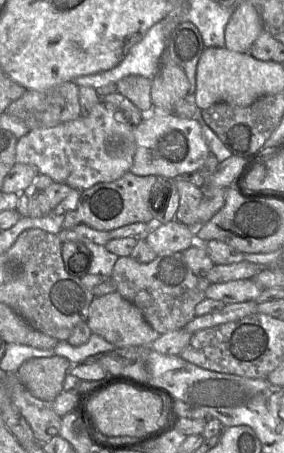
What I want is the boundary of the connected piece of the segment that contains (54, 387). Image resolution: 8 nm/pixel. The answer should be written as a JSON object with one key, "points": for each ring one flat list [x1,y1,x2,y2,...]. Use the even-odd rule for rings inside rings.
{"points":[[34,357,22,363,17,376,26,389,36,398,53,401,62,391,66,373,71,363,64,357]]}

